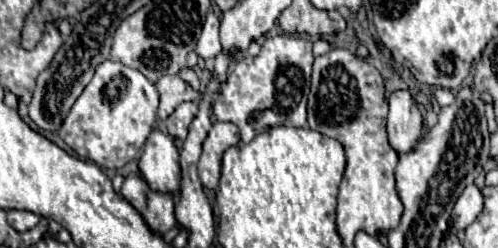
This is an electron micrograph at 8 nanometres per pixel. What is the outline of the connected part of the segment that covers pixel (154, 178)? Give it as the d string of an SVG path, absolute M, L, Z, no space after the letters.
M155 128L141 152L139 174L157 192L175 192L179 196L179 150L173 138Z

